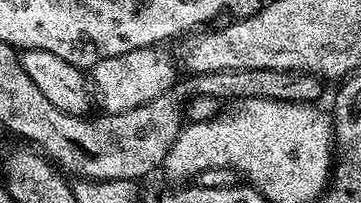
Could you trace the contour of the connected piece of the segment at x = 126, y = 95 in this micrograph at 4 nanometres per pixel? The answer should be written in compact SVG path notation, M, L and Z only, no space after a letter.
M138 48L122 56L110 56L91 67L90 90L94 95L95 105L97 102L104 114L130 112L130 108L138 108L158 96L169 93L178 81L176 70L178 71L178 66L173 55L171 58L164 48Z

